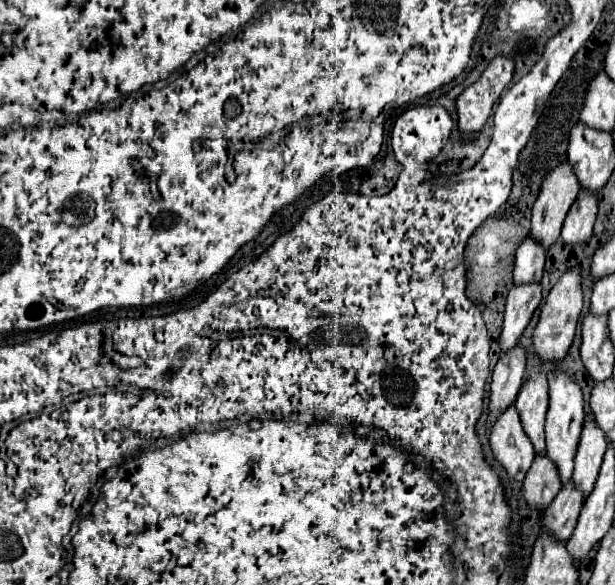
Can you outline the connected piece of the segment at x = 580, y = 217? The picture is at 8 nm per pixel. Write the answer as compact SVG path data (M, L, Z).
M580 193L574 205L570 207L570 213L566 215L562 227L562 239L566 245L586 243L592 237L596 211L598 211L598 199L590 197L590 193Z

